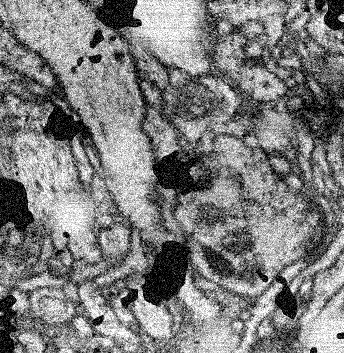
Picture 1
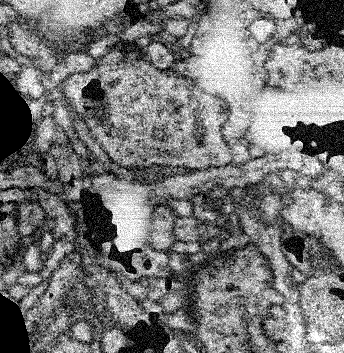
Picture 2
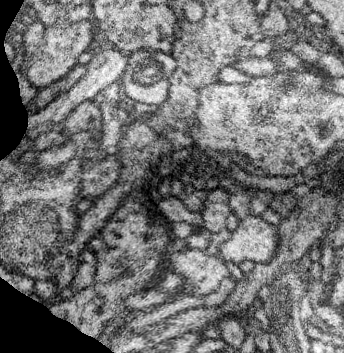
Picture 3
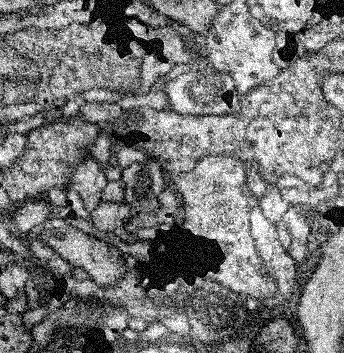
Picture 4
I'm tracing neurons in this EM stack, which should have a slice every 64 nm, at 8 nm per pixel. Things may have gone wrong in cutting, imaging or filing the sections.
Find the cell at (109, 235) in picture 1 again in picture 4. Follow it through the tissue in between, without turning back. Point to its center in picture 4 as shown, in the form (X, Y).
(109, 218)

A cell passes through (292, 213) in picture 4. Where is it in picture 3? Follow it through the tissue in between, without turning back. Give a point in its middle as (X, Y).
(309, 53)

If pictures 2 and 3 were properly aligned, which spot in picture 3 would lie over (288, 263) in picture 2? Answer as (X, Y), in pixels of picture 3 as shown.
(94, 203)

